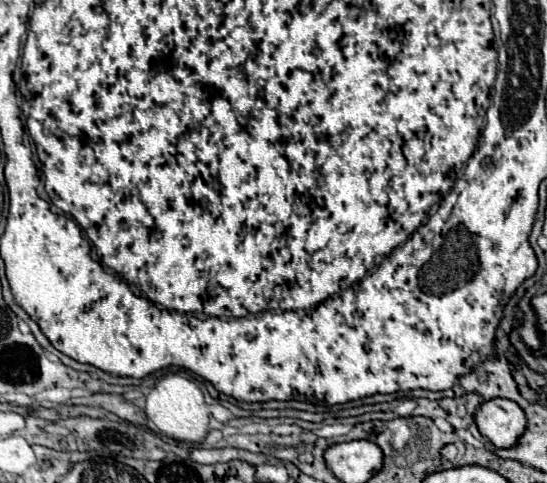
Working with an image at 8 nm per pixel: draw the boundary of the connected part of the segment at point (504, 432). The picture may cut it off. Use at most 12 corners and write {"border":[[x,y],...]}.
{"border":[[483,400],[475,424],[497,448],[525,430],[525,412],[511,400]]}

